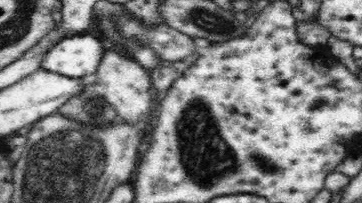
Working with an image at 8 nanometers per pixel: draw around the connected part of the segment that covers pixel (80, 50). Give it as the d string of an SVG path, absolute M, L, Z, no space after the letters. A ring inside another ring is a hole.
M88 33L61 39L43 56L40 68L72 79L93 78L103 56L103 44Z

